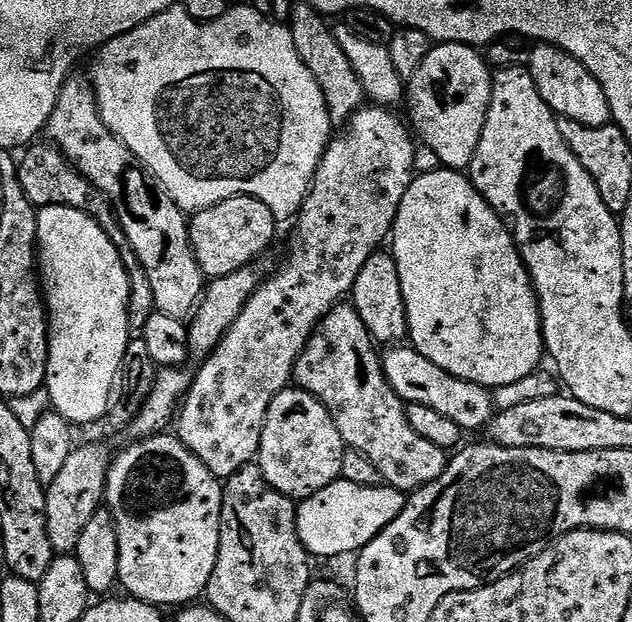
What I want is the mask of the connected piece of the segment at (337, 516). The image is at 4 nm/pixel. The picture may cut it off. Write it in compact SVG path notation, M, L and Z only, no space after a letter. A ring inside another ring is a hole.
M339 479L296 507L298 536L312 559L354 555L368 546L405 508L408 495L389 485L361 486Z

